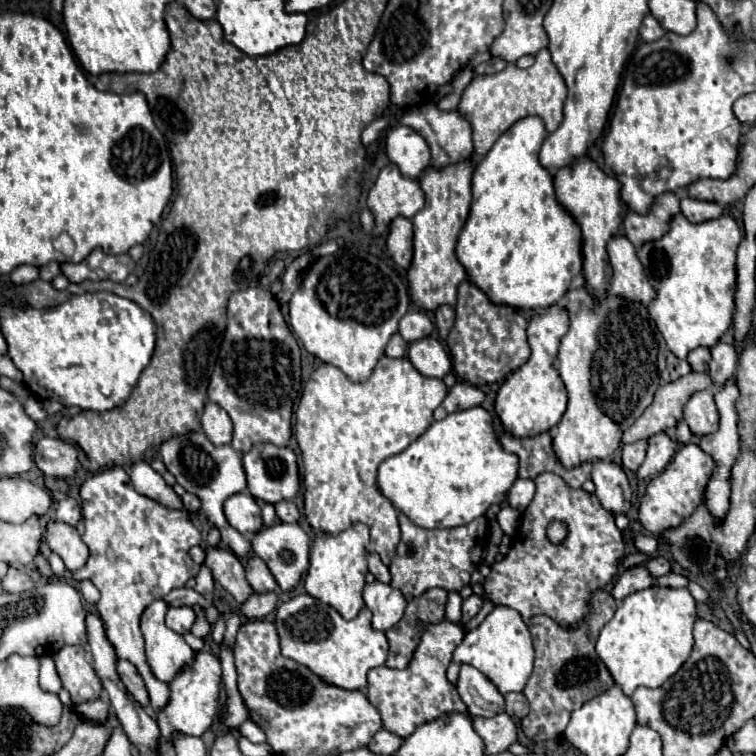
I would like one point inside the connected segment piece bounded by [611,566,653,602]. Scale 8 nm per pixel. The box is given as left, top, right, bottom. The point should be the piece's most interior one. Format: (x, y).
(636, 578)

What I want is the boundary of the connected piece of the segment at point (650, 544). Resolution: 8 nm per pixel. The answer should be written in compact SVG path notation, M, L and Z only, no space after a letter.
M639 534L639 536L635 536L635 546L637 546L639 552L651 554L651 552L655 552L655 548L657 548L657 540L655 540L653 536L643 536L643 534Z

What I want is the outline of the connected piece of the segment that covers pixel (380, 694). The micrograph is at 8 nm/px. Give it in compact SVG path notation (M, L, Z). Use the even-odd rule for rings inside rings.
M483 608L471 622L467 624L453 624L449 620L441 622L441 624L431 624L431 626L423 626L423 636L421 642L415 650L415 656L411 660L411 664L405 670L391 670L387 666L379 666L373 668L367 674L369 686L367 686L367 698L369 702L379 710L381 718L383 718L383 726L387 730L391 730L393 734L399 734L401 738L407 738L415 732L417 726L427 724L435 718L439 718L445 712L465 712L465 706L455 690L453 684L449 684L445 670L451 662L453 650L457 648L457 644L463 640L463 636L473 630L479 620L483 620L493 608Z

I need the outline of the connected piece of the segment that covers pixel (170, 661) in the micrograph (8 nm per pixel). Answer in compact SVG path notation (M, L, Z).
M163 600L151 602L141 616L141 632L145 638L147 662L153 674L163 682L171 682L175 674L191 662L195 652L187 646L183 636L165 626L165 614L167 604Z

